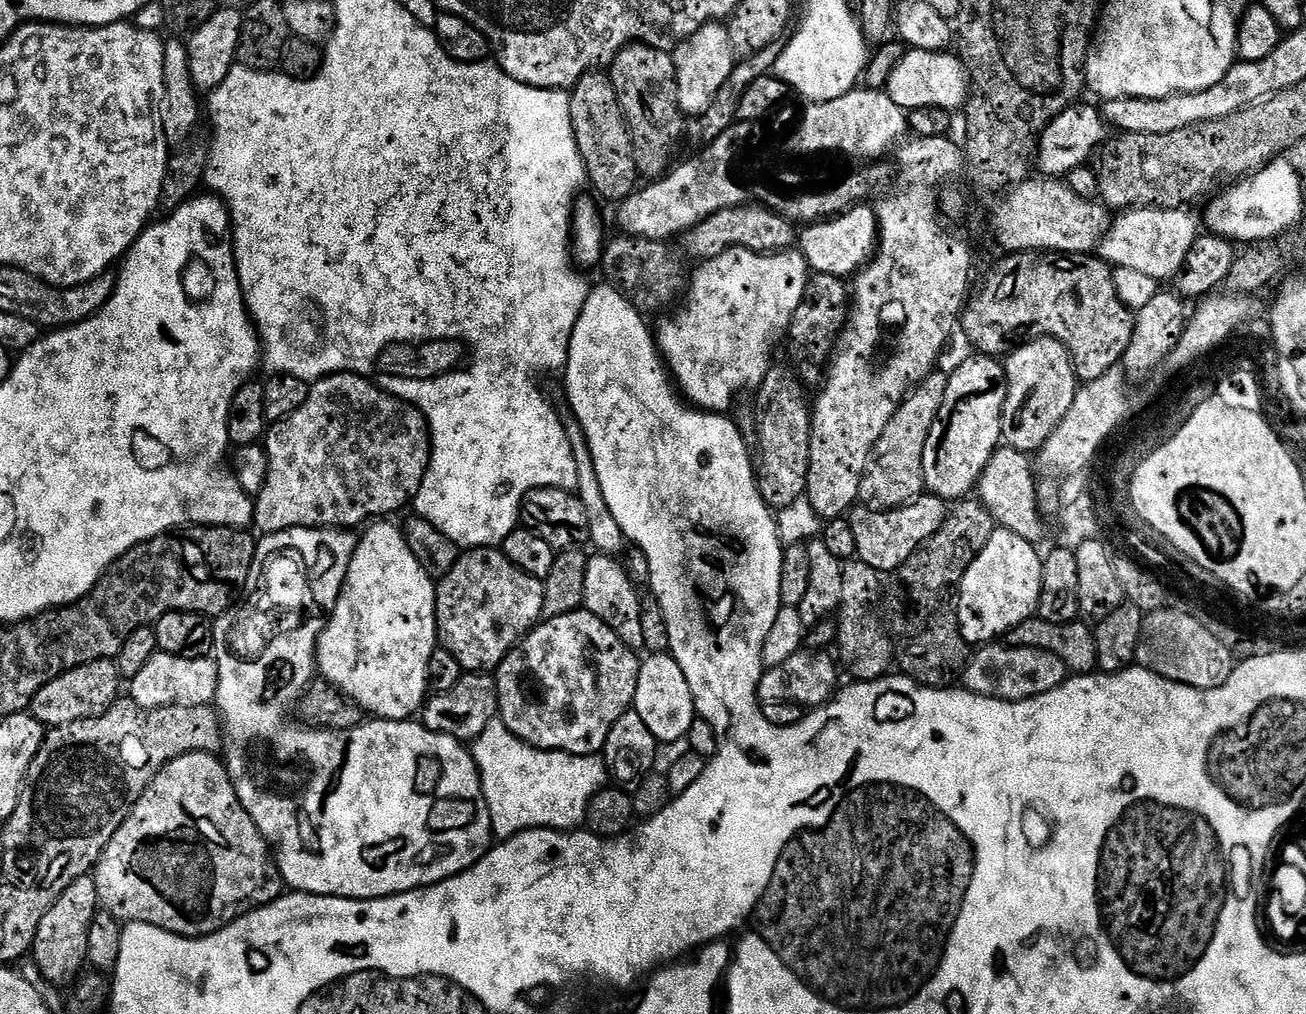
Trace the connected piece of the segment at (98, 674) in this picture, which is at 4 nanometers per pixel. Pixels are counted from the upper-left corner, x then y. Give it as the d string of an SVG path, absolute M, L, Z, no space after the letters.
M111 659L89 660L88 663L63 672L42 690L38 690L30 705L31 715L45 726L69 724L75 720L86 720L89 716L103 713L117 703L122 677Z

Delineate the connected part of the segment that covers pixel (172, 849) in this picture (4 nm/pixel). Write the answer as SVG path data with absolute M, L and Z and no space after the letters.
M208 750L188 751L168 761L157 772L156 777L144 785L144 790L133 804L132 811L118 826L118 830L101 852L100 860L94 869L96 889L100 895L101 905L105 909L108 907L120 919L120 922L140 920L143 924L153 924L159 928L165 928L168 932L177 932L179 936L207 936L209 932L218 931L219 928L223 928L245 912L259 908L261 904L269 904L270 901L277 900L282 894L280 869L274 859L274 852L269 841L264 839L258 826L240 801L223 759L219 755L212 755L216 754Z

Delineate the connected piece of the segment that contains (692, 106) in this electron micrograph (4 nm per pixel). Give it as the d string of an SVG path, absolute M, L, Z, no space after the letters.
M720 22L704 24L693 36L681 39L674 55L674 67L676 70L676 99L681 113L693 112L699 114L705 112L708 103L716 97L718 90L722 90L722 82L730 78L730 74L736 69L738 63L737 45L731 31L724 29Z

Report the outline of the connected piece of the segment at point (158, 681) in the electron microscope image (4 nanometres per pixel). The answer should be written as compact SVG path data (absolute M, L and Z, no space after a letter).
M157 651L136 677L130 680L132 696L141 709L162 707L193 707L211 703L217 692L217 664L207 654L170 654Z

